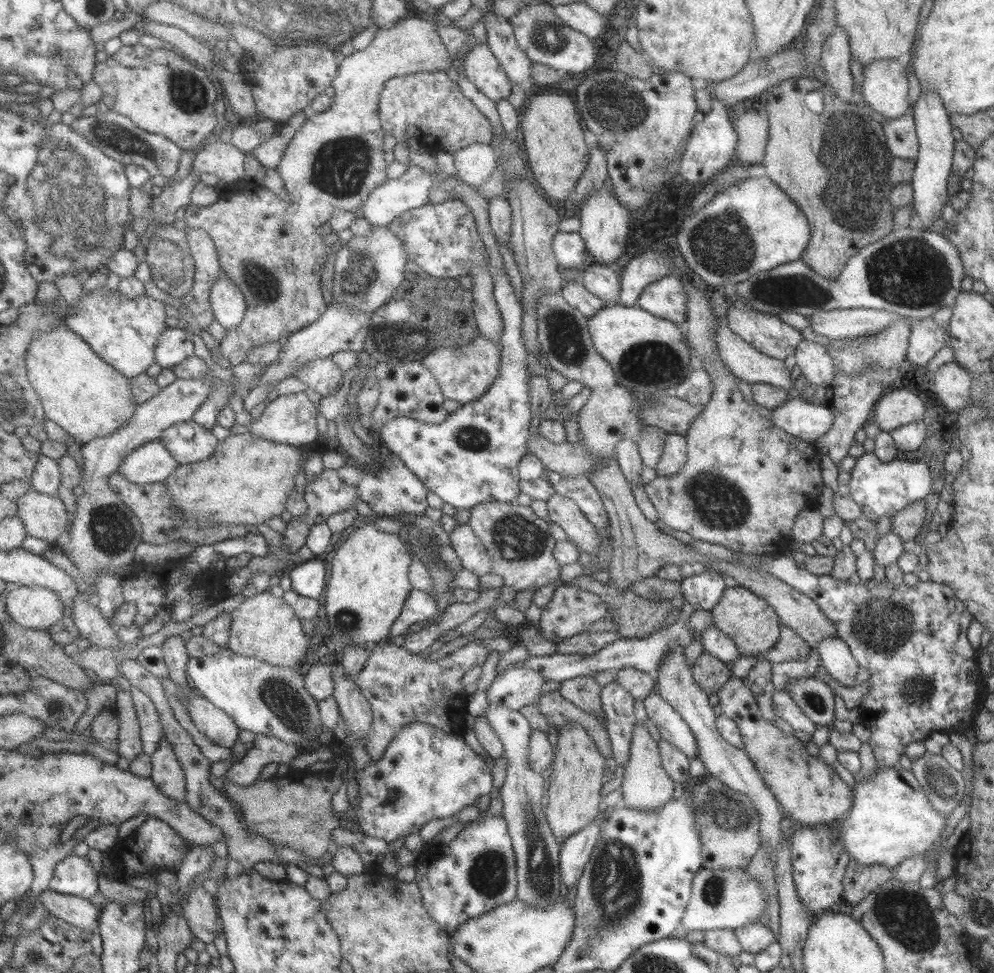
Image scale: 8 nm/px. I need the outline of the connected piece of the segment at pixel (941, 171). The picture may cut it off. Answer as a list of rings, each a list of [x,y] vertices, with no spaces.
[[[921,91],[912,104],[914,130],[918,141],[918,154],[914,161],[914,172],[910,180],[912,186],[912,205],[925,230],[932,230],[931,222],[939,216],[941,207],[947,203],[947,178],[952,166],[955,140],[951,135],[949,115],[937,91]]]

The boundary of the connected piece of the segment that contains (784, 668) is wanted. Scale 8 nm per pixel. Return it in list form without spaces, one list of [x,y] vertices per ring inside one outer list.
[[[811,648],[803,661],[789,660],[771,666],[771,684],[773,690],[784,690],[785,683],[799,680],[800,677],[813,677],[820,665],[819,654]]]

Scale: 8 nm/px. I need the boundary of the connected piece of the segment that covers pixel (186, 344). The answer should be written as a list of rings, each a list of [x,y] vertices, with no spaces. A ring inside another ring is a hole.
[[[168,328],[159,339],[156,348],[156,363],[164,369],[173,369],[183,360],[195,354],[195,344],[189,332],[181,328]]]

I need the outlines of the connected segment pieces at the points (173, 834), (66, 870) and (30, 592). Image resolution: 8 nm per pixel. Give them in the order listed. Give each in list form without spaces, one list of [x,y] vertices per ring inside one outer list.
[[[148,816],[129,837],[121,839],[105,851],[108,851],[108,856],[116,868],[116,878],[126,883],[129,878],[146,877],[150,873],[157,873],[160,869],[179,868],[191,846],[189,841],[168,822]]]
[[[73,854],[59,862],[50,882],[50,890],[96,900],[99,905],[105,902],[99,890],[99,872],[91,867],[85,856]]]
[[[11,587],[4,599],[13,621],[25,628],[50,631],[65,618],[65,602],[51,588]]]

